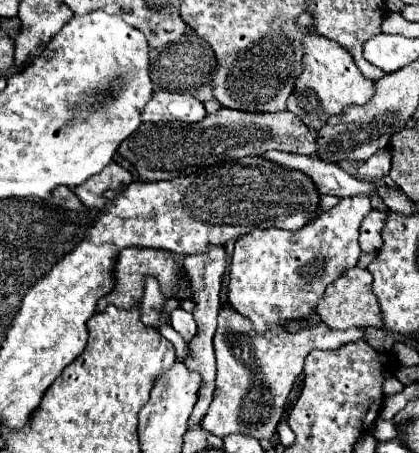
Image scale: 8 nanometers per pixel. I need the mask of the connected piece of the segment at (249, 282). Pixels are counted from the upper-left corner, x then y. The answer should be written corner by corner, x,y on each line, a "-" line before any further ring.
345,197
299,231
253,229
247,237
237,239
229,267
227,297
231,307
249,317
257,333
269,325
285,325
291,319
309,317
325,287
343,275
345,269
355,267
361,255
359,227
369,211
369,197

